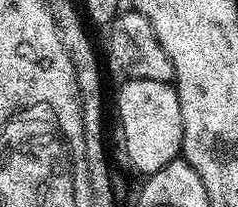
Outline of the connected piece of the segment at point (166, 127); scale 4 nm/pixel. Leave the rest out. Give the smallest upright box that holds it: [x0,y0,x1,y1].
[117,78,183,176]

